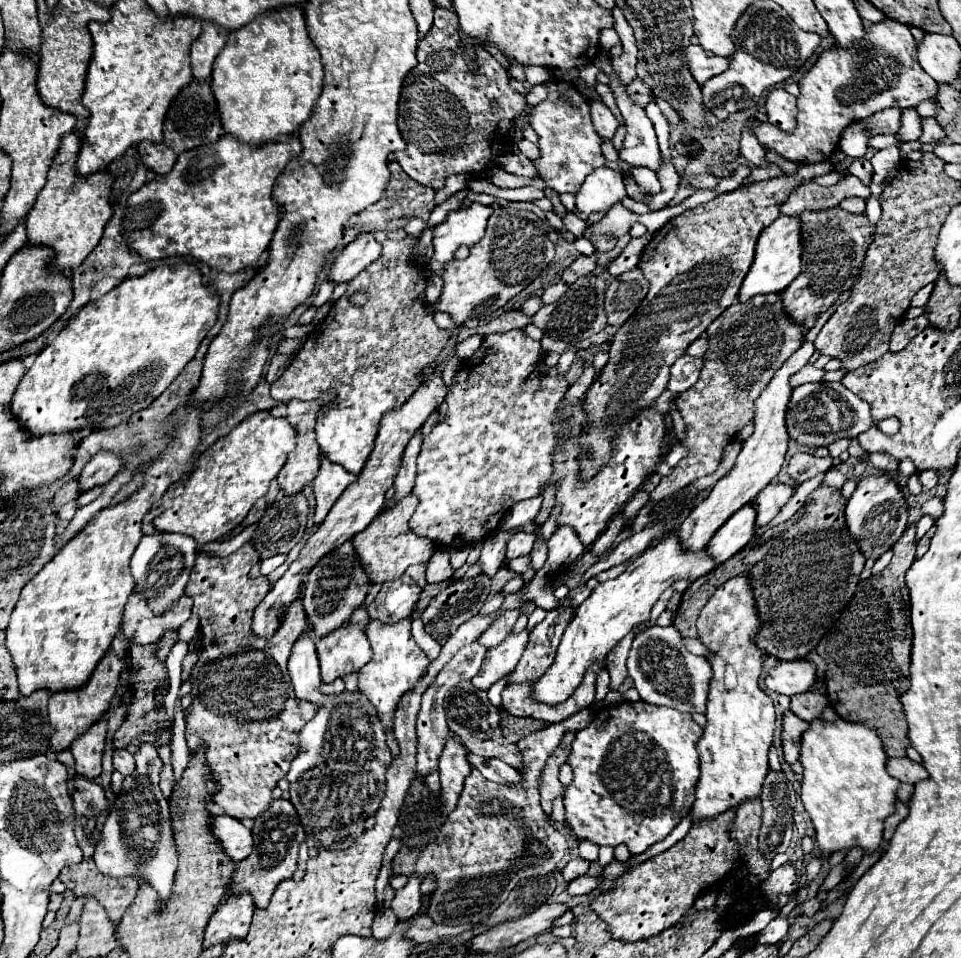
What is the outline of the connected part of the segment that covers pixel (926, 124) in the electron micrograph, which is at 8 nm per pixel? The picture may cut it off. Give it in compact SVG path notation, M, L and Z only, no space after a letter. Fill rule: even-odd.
M923 118L923 120L921 120L921 126L923 126L923 134L921 134L919 140L921 140L923 144L933 144L933 142L939 142L939 140L945 138L945 130L939 128L937 120L933 120L933 118Z

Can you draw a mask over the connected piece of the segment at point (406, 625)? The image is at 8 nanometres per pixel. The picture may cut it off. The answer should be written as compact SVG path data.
M371 620L365 634L367 634L369 642L371 642L373 658L359 672L359 690L375 706L375 710L379 714L379 720L385 726L385 732L389 732L389 730L393 730L393 714L395 714L401 698L407 692L415 690L417 682L427 672L429 660L427 660L427 656L423 654L423 650L415 644L415 640L411 636L411 620L401 620L395 626Z

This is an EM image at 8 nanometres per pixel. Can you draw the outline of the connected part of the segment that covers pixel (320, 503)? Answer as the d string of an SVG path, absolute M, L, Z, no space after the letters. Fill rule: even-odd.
M325 456L321 458L321 468L317 478L313 480L313 492L317 500L317 510L315 510L315 526L321 526L337 498L343 494L343 490L355 482L357 476L349 474L345 468L331 464Z

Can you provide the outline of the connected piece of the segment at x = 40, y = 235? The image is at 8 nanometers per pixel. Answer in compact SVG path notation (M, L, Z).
M73 130L63 136L59 152L51 164L47 184L43 186L43 190L37 196L37 202L27 214L29 242L53 248L57 254L53 258L53 268L59 270L77 268L91 254L91 250L99 244L103 236L103 228L107 220L113 214L109 204L109 194L115 178L109 172L95 172L91 176L77 174L75 162L83 142L81 134L77 132L79 130Z

